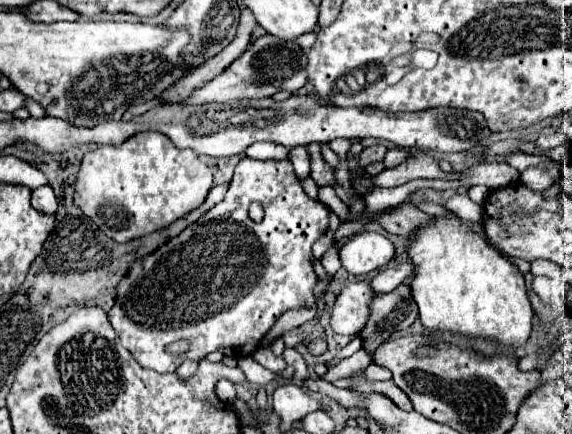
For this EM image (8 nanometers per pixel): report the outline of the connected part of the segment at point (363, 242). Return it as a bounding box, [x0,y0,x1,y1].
[339,232,395,276]

